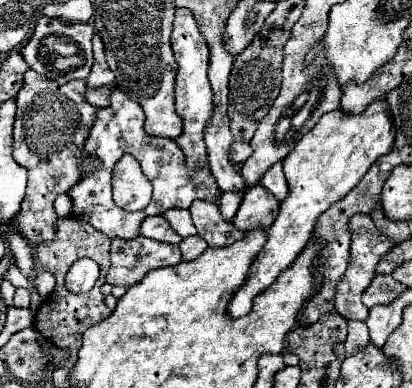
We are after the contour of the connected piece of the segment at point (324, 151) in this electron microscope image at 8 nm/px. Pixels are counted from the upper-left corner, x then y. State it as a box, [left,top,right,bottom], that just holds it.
[227,98,395,316]

